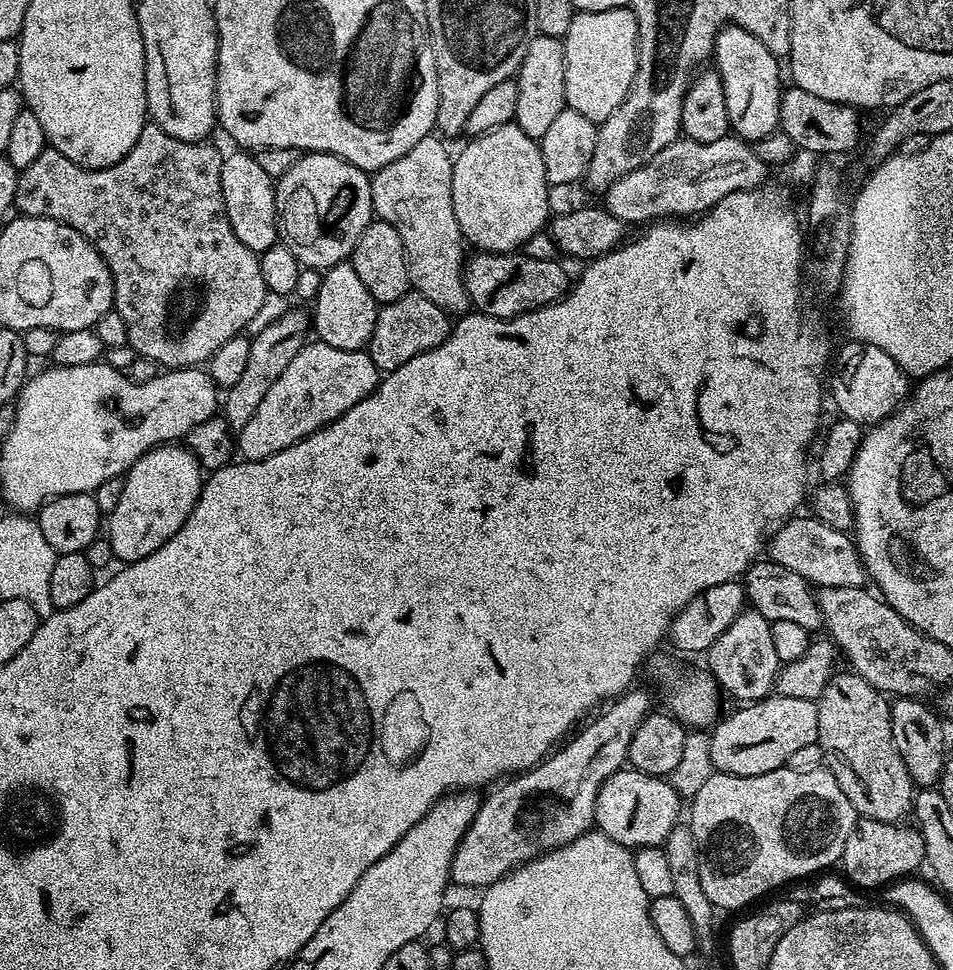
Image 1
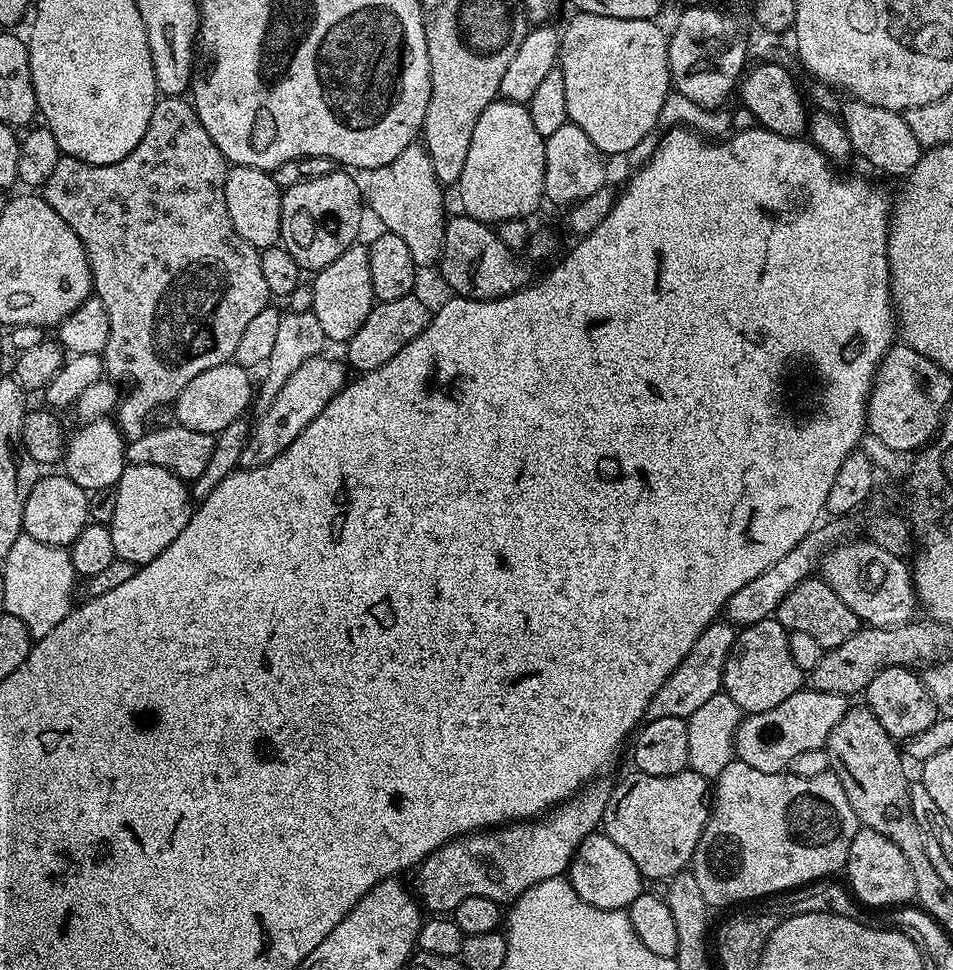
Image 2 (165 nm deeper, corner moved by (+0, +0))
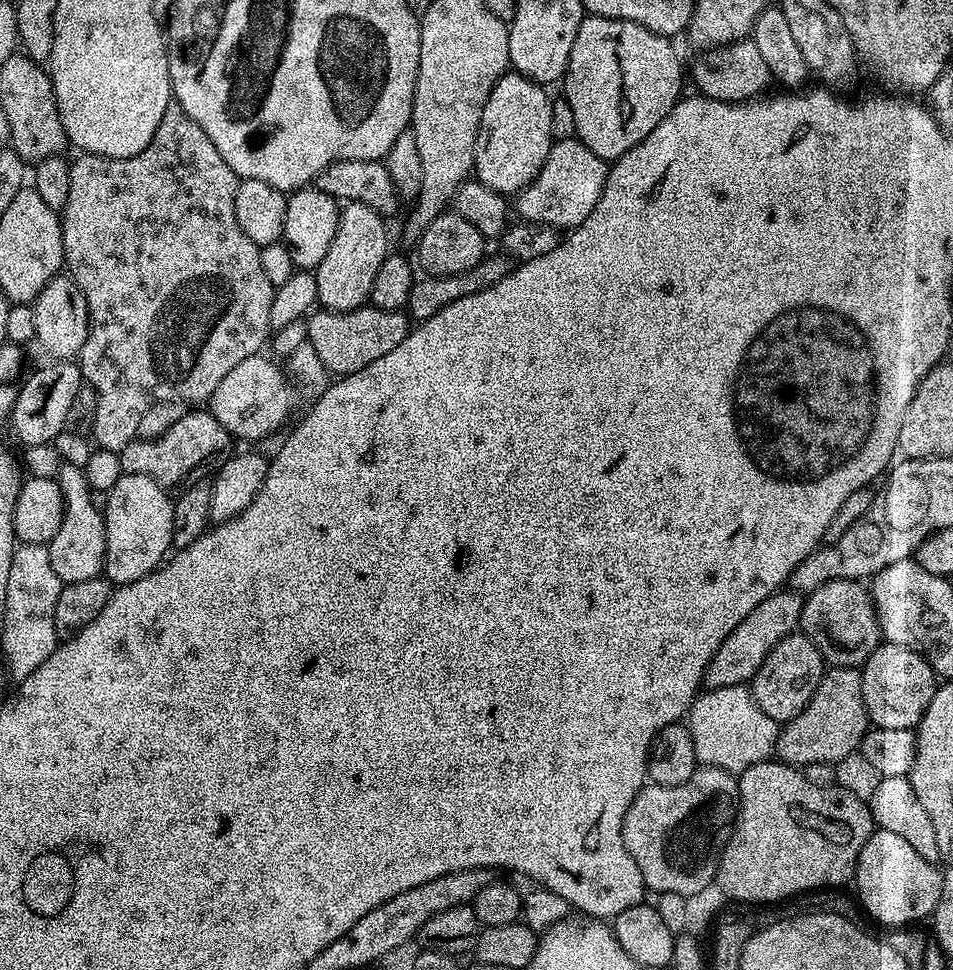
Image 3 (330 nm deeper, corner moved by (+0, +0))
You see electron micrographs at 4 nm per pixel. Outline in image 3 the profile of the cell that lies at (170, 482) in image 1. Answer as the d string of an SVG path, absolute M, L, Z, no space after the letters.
M121 474L107 494L108 501L102 510L106 522L103 575L116 586L138 582L165 563L172 548L173 497L150 478L127 474Z

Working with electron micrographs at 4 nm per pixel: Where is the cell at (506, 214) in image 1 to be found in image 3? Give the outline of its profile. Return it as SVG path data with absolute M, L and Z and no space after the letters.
M512 70L503 76L500 81L494 86L494 90L490 90L490 98L486 102L486 106L482 110L482 122L480 123L480 129L478 130L478 138L476 139L476 167L474 169L475 179L480 183L485 184L487 188L494 192L501 194L519 194L528 187L530 182L534 182L536 175L542 170L542 166L546 162L546 158L550 154L552 145L554 143L552 139L552 131L550 130L550 110L552 109L552 100L550 96L547 96L545 89L539 84L535 84L532 80L526 79L526 77L520 75L519 72Z

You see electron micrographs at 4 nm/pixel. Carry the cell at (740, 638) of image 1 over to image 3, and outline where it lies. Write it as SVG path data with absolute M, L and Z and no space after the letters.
M793 634L782 638L770 654L766 654L766 662L758 666L758 674L750 682L752 697L756 699L756 705L762 710L762 714L770 714L777 722L793 720L814 698L814 690L822 682L826 671L824 655L814 646L809 636Z

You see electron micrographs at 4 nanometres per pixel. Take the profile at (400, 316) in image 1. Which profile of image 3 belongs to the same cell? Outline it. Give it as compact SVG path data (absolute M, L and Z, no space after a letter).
M365 306L349 312L316 310L307 317L308 342L314 346L314 354L322 358L322 366L337 377L353 376L370 362L378 362L382 354L390 354L410 331L410 320L403 311L391 312Z

